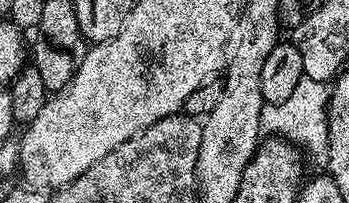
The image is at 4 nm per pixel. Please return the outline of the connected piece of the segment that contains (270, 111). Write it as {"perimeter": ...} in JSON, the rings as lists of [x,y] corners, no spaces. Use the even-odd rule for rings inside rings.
{"perimeter":[[[304,77],[301,79],[299,85],[295,85],[295,90],[287,97],[287,101],[281,101],[280,103],[266,103],[261,107],[260,111],[260,127],[262,134],[266,136],[275,136],[285,138],[289,142],[301,147],[306,156],[311,157],[309,160],[310,168],[314,172],[324,172],[329,165],[329,151],[330,151],[330,139],[329,139],[329,92],[330,88],[328,84],[315,81],[314,78]]]}

